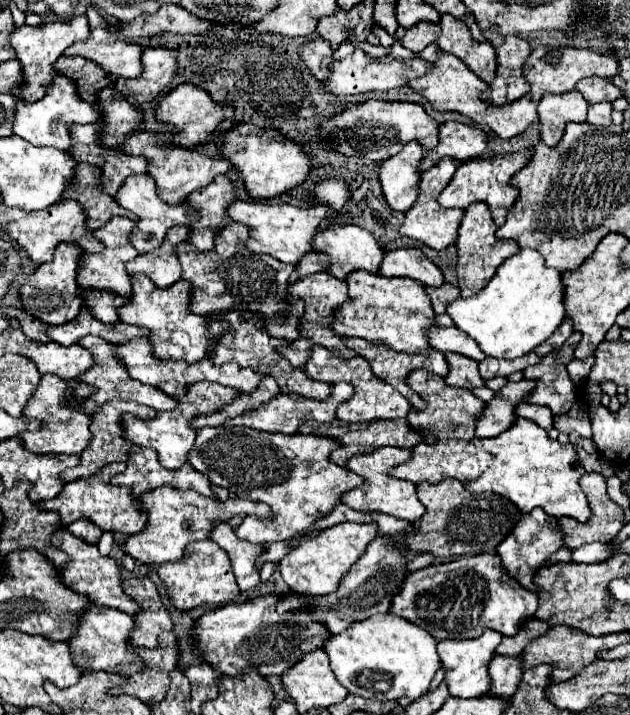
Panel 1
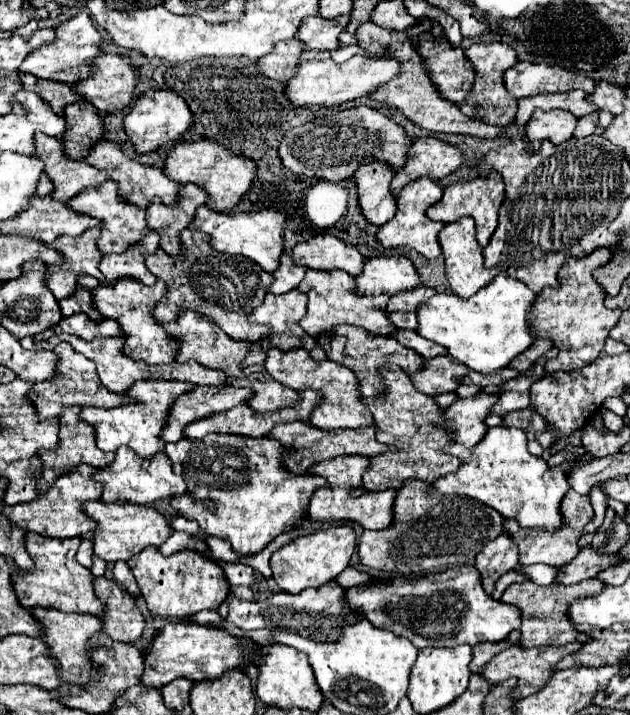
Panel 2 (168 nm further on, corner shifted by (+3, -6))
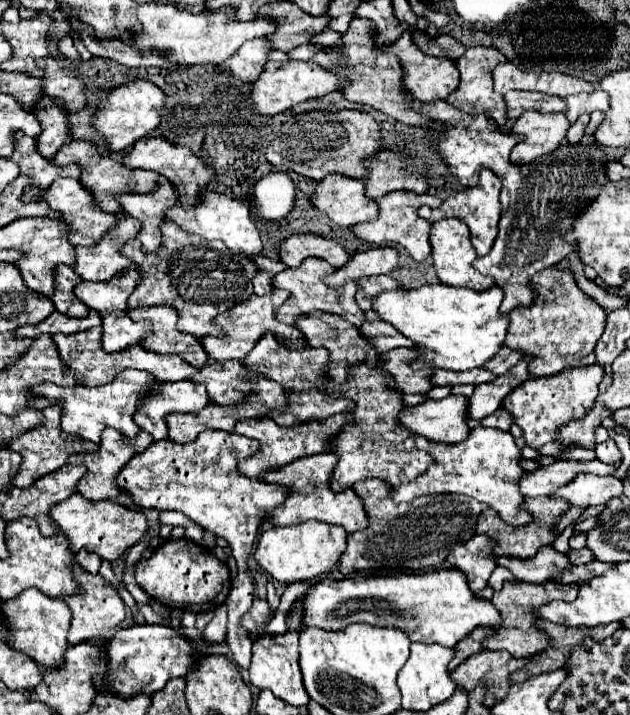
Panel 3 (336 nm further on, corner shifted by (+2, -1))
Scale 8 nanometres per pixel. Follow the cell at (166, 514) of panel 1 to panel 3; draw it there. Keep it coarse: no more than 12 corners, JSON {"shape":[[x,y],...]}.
{"shape":[[80,493],[50,515],[72,551],[116,561],[140,543],[148,519]]}

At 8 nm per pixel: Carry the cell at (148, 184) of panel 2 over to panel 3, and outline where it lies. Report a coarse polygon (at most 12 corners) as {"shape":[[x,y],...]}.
{"shape":[[90,141],[66,143],[56,165],[78,163],[80,183],[110,213],[116,195],[158,189],[156,171],[128,169]]}

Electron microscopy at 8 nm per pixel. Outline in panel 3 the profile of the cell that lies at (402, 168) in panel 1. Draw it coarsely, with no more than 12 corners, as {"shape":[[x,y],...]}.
{"shape":[[328,175],[314,205],[342,227],[378,217],[364,179]]}

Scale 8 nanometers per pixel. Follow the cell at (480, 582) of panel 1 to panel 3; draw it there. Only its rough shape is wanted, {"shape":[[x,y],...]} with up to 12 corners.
{"shape":[[458,569],[322,579],[304,629],[368,623],[456,647],[500,613]]}

